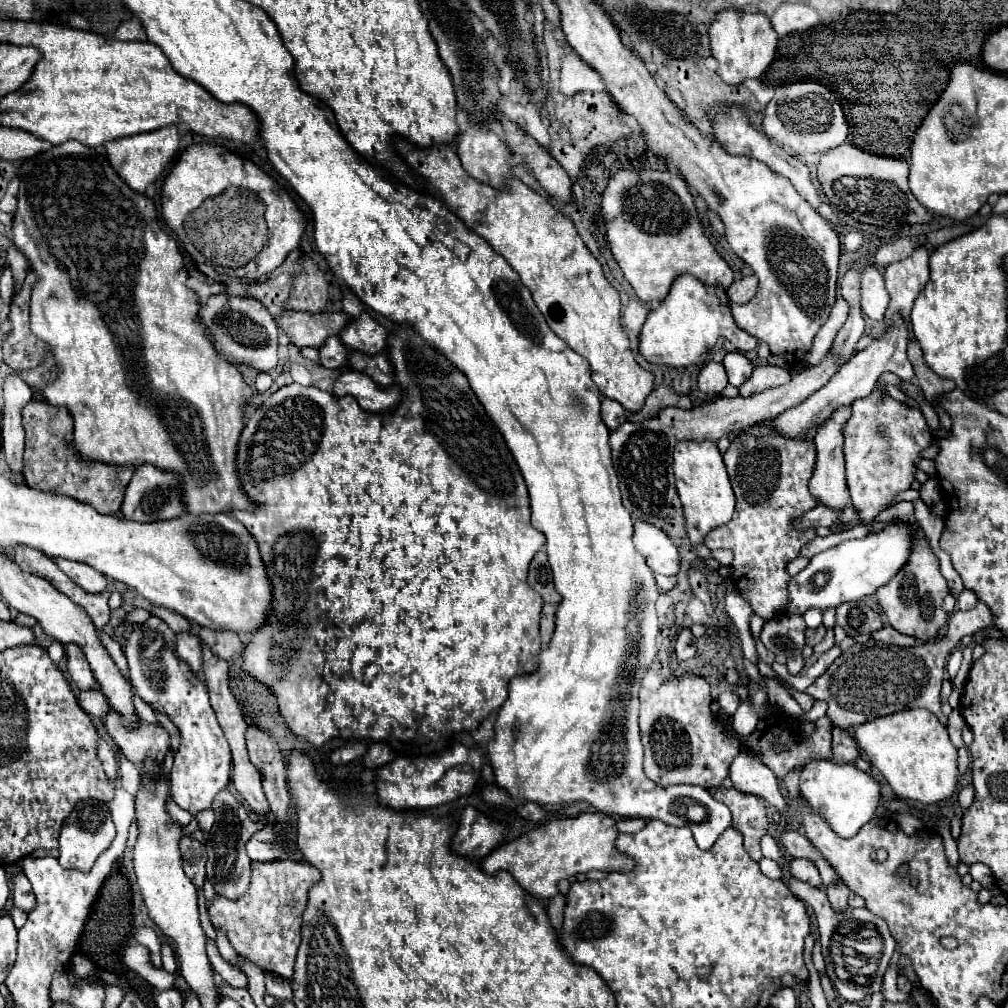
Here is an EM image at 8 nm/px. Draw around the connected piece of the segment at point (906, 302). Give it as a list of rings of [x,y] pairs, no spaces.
[[[918,247],[914,255],[910,255],[910,259],[890,263],[884,271],[884,279],[886,289],[890,293],[890,305],[886,309],[884,323],[890,327],[894,315],[900,315],[908,325],[912,303],[916,301],[916,297],[930,279],[926,249]]]

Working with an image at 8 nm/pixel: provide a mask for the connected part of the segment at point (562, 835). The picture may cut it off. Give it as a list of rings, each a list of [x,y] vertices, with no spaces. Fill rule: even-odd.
[[[580,813],[576,817],[558,817],[540,823],[536,829],[520,835],[510,843],[496,847],[486,859],[482,859],[482,869],[488,875],[500,869],[510,871],[520,879],[522,887],[542,899],[556,897],[558,883],[568,877],[576,877],[588,871],[634,871],[636,861],[616,849],[618,839],[616,821],[604,813]]]

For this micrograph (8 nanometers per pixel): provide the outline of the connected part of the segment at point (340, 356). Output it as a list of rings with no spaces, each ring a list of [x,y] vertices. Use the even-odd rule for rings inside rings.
[[[338,337],[328,339],[328,343],[324,343],[318,351],[320,351],[320,365],[324,365],[328,369],[348,367],[350,349]]]

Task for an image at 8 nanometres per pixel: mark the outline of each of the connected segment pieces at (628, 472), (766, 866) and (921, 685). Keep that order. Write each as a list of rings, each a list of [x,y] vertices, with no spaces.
[[[826,353],[826,357],[816,365],[808,367],[802,373],[794,375],[790,383],[774,389],[766,389],[762,393],[756,393],[752,397],[716,397],[714,401],[694,407],[690,411],[666,407],[666,411],[660,411],[652,419],[646,419],[642,423],[622,423],[618,431],[610,433],[610,447],[612,447],[612,459],[614,469],[620,479],[620,493],[624,507],[630,511],[634,519],[642,519],[652,525],[662,525],[664,517],[668,515],[672,507],[672,499],[676,495],[676,483],[672,473],[672,451],[678,439],[694,439],[694,441],[718,441],[722,435],[728,435],[730,431],[746,429],[750,425],[756,425],[760,421],[768,421],[778,417],[790,407],[796,407],[802,403],[808,395],[818,391],[826,381],[838,371],[836,357],[832,353]]]
[[[763,857],[758,863],[762,873],[764,873],[764,875],[768,875],[770,879],[780,879],[780,877],[782,877],[780,865],[778,865],[776,861]]]
[[[978,603],[970,611],[952,613],[944,637],[936,643],[924,643],[918,647],[890,647],[878,641],[872,645],[854,643],[850,649],[842,651],[816,683],[810,685],[808,693],[814,699],[828,703],[828,719],[840,729],[850,729],[852,725],[914,707],[932,711],[944,725],[948,725],[948,717],[942,713],[940,703],[946,655],[964,635],[974,635],[986,627],[994,627],[994,615],[984,603]]]

